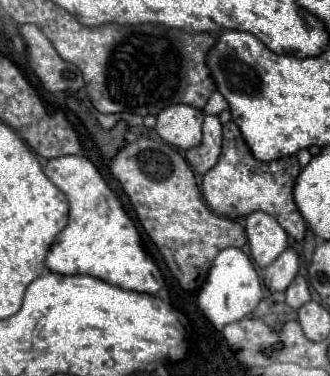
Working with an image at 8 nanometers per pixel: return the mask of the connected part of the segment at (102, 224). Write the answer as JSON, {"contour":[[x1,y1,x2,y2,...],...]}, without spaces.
{"contour":[[83,155,49,159,45,175,69,199,69,223,49,249,45,265,59,275,91,275,127,291,155,295,163,287,163,275,141,243,133,221,123,211,115,193,107,187,97,167]]}

